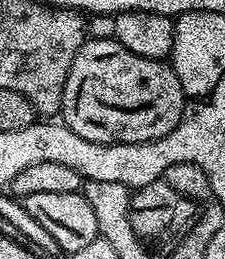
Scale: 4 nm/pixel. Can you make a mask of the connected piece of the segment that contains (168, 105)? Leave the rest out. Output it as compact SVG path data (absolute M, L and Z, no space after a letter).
M91 36L80 51L72 59L72 71L68 71L68 79L62 92L61 120L80 139L92 139L92 143L105 145L123 145L124 143L148 143L174 132L182 122L184 98L182 84L174 73L174 66L165 60L144 59L144 55L132 55L128 47L124 47L113 36Z

